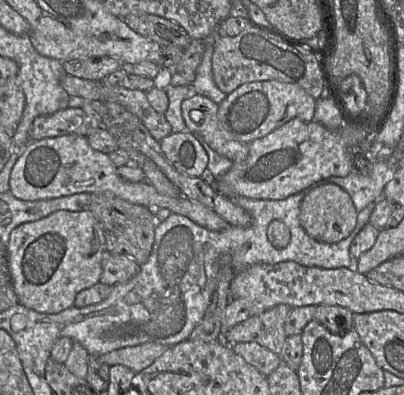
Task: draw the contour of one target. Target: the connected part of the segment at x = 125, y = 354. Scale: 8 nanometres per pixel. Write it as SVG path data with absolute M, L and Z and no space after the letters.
M144 343L124 347L99 356L101 362L113 366L124 365L136 373L150 366L169 347L157 343Z

